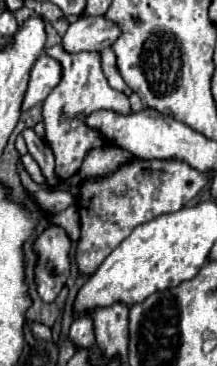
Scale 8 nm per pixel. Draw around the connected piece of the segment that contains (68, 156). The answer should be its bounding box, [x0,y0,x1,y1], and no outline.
[43,44,129,178]

